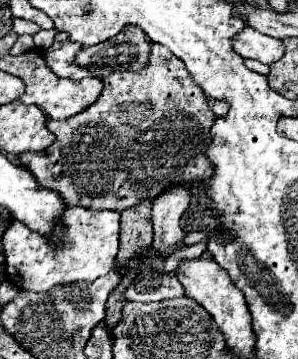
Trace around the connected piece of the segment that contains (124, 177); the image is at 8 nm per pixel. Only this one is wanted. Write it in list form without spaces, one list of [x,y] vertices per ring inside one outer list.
[[[152,43],[150,63],[142,73],[120,71],[102,79],[104,91],[94,105],[64,121],[48,121],[48,129],[56,135],[56,143],[40,155],[20,155],[20,165],[32,175],[42,187],[60,191],[68,207],[80,205],[84,209],[110,209],[124,211],[142,199],[156,199],[162,191],[172,185],[204,183],[212,173],[208,159],[204,157],[206,147],[212,141],[210,127],[216,115],[208,109],[206,95],[196,87],[186,65],[172,55],[170,49]]]

